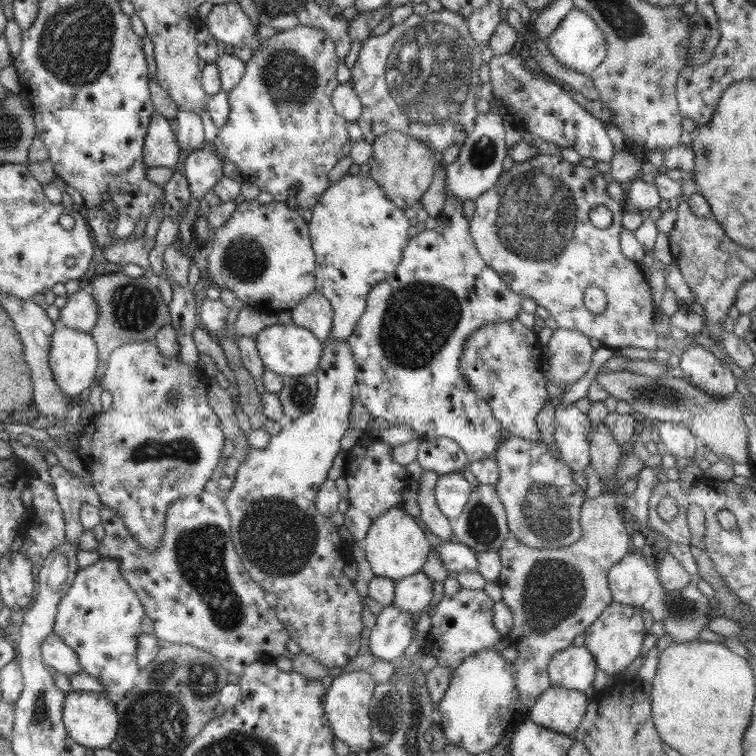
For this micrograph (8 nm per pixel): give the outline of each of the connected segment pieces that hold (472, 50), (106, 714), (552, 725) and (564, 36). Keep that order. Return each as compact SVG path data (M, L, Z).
M445 8L436 12L428 10L422 16L412 14L400 26L392 25L386 34L368 37L361 43L358 59L351 69L351 82L362 104L357 123L363 139L372 143L377 136L394 130L416 137L437 153L454 144L462 148L480 116L475 107L482 85L478 71L484 62L480 56L481 47L470 35L467 20Z
M71 690L65 696L63 709L64 726L78 744L89 749L108 749L114 742L120 726L120 717L115 704L106 698L104 691Z
M551 686L531 706L529 719L540 727L573 735L582 723L590 701L584 691Z
M576 8L569 11L547 39L548 48L558 63L576 72L590 75L606 58L606 39L604 39L604 34L596 27L596 23L583 10Z

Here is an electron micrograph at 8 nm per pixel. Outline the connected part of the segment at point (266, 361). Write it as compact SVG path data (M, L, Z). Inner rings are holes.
M278 324L265 328L255 336L255 341L265 370L286 376L302 376L314 373L324 350L324 344L312 332L296 324Z

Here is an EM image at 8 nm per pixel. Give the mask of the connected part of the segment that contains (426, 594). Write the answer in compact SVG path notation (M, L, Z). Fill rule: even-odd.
M422 572L396 581L393 605L412 615L424 613L430 600L434 598L433 583L434 581Z

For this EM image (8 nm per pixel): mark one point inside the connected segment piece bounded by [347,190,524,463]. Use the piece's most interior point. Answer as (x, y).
(407, 344)

